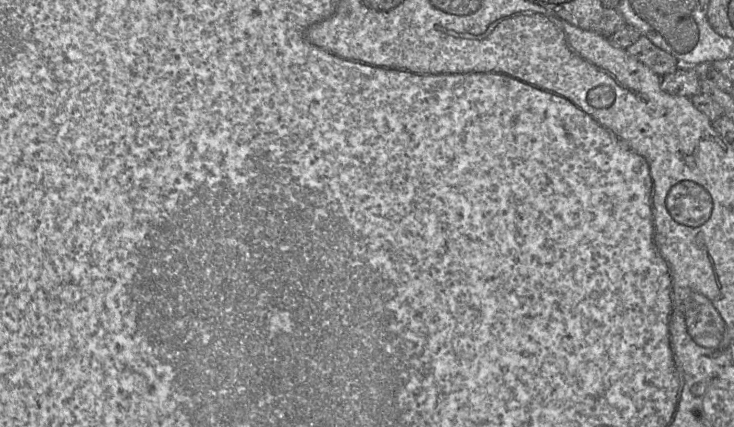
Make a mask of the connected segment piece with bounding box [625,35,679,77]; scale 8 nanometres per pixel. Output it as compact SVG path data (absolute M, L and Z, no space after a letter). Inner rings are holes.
M641 35L625 50L660 77L673 73L679 68L679 62L674 56L655 46L646 36Z

